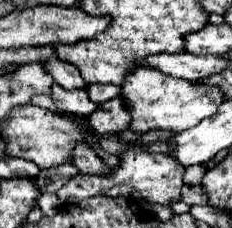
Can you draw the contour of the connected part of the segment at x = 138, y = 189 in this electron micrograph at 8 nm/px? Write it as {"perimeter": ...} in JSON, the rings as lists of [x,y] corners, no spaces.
{"perimeter":[[[127,149],[127,153],[123,153],[123,157],[119,157],[119,165],[113,167],[111,175],[103,175],[103,177],[75,175],[63,185],[63,189],[57,191],[57,195],[59,195],[61,203],[75,203],[75,201],[103,193],[107,197],[141,197],[151,203],[169,205],[169,201],[181,201],[183,171],[185,171],[185,167],[179,165],[169,155],[143,153],[143,149],[135,149],[135,151]]]}

